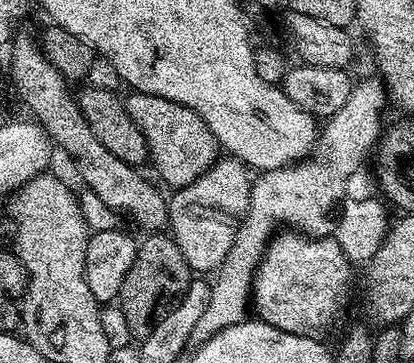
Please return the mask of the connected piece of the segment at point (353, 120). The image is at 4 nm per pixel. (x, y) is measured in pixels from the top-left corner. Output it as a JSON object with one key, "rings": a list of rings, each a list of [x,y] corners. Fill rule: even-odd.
{"rings":[[[378,78],[375,79],[356,82],[352,86],[349,101],[345,101],[341,110],[326,120],[327,132],[324,135],[322,132],[317,139],[318,154],[281,169],[262,172],[259,179],[252,182],[251,200],[235,233],[233,245],[211,283],[209,305],[205,305],[205,313],[201,313],[197,325],[193,325],[192,344],[204,343],[221,329],[242,323],[248,318],[255,271],[267,252],[271,236],[284,225],[316,237],[327,237],[333,232],[333,238],[341,245],[345,257],[355,265],[366,264],[379,252],[387,237],[389,218],[377,200],[349,200],[335,227],[335,210],[347,191],[347,182],[358,169],[359,162],[366,157],[367,150],[370,147],[372,150],[373,144],[380,138],[379,114],[389,106],[387,89]]]}

